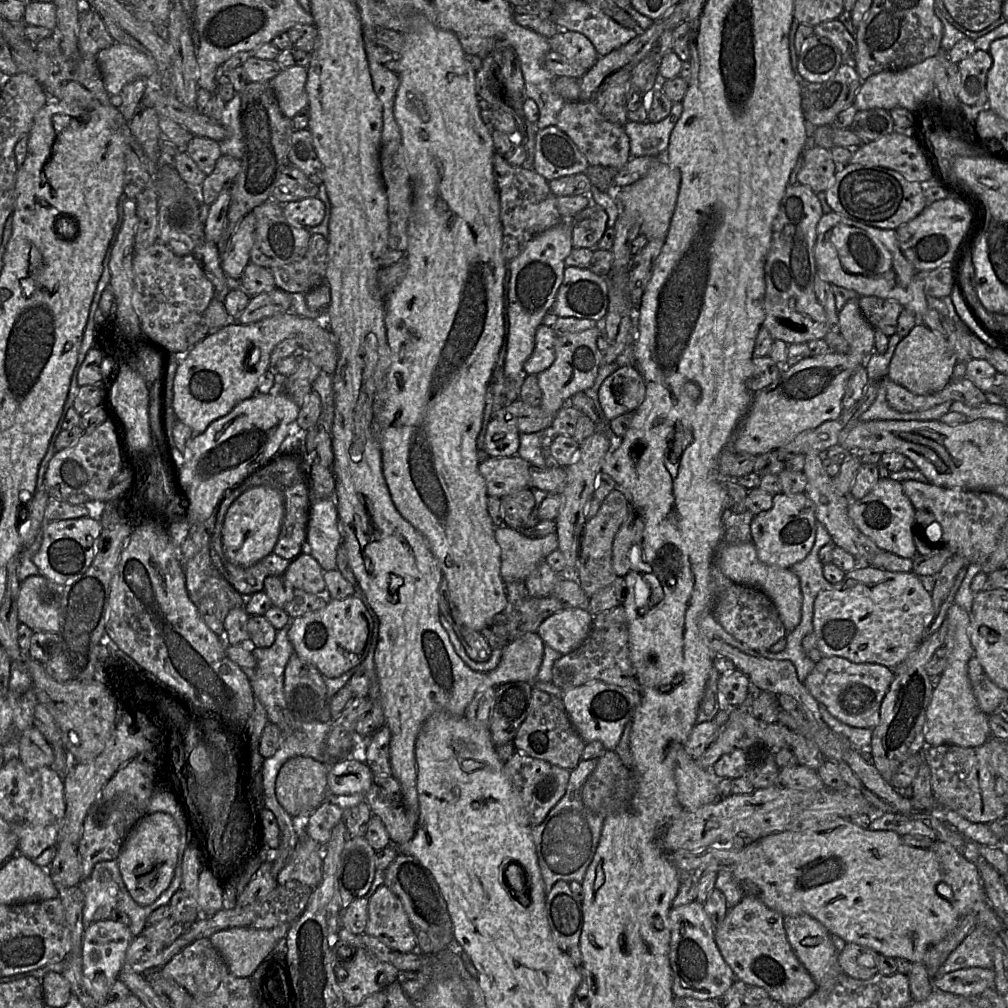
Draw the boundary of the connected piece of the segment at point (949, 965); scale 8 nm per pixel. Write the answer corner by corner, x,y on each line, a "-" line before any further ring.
977,924
938,969
935,978
971,967
993,969
991,936

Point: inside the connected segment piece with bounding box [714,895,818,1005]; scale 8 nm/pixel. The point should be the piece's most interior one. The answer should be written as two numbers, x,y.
752,940

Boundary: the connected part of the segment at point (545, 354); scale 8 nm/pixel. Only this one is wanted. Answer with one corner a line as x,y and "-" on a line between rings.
545,324
537,328
534,350
523,366
525,374
537,375
553,364
557,337
554,330

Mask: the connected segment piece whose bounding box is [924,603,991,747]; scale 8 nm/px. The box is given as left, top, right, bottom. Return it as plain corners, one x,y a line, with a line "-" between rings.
953,603
947,611
945,620
948,631
944,647
948,652
948,662
945,670
941,674
940,682
937,686
934,686
932,699
926,712
926,722
924,725
926,747
944,744
954,744
961,747
981,746
991,737
991,729
988,720
989,715
980,709
968,676
968,661
974,655
974,649
970,640
970,615
958,604

